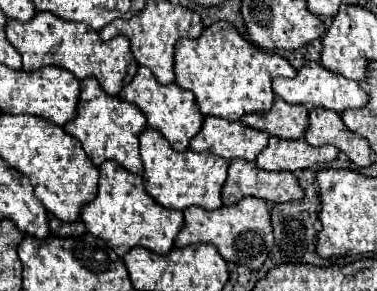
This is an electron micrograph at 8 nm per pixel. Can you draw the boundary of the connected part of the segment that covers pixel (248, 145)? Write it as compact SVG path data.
M207 116L201 132L191 140L193 152L213 152L225 160L243 158L253 162L257 154L267 146L269 134L257 132L241 122L229 122L215 116Z

